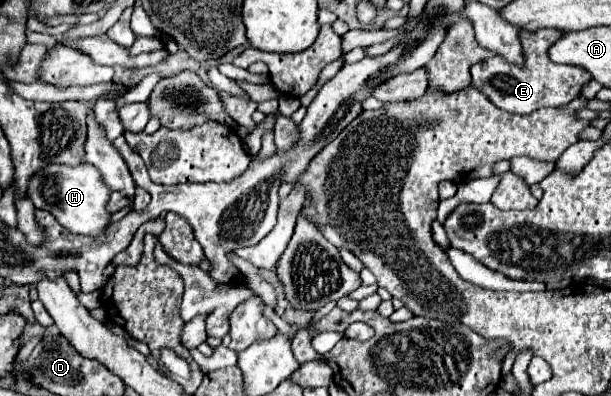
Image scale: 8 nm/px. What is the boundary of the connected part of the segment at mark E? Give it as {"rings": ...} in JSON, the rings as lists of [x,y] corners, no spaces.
{"rings":[[[520,30],[522,34],[522,46],[526,50],[526,66],[518,68],[518,66],[508,66],[508,62],[502,62],[502,58],[488,58],[486,62],[480,62],[480,64],[474,64],[470,74],[472,74],[472,86],[478,88],[482,94],[486,94],[498,108],[510,112],[510,114],[532,114],[540,108],[546,108],[546,106],[566,106],[570,104],[574,98],[580,96],[580,90],[592,80],[590,74],[586,74],[586,70],[578,68],[578,66],[566,66],[566,64],[554,64],[548,60],[548,46],[552,42],[558,40],[558,36],[562,34],[560,30],[536,30],[536,32],[526,32],[526,30]]]}

